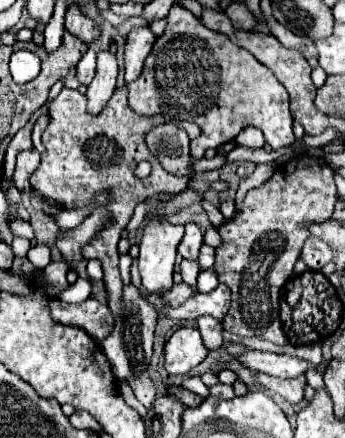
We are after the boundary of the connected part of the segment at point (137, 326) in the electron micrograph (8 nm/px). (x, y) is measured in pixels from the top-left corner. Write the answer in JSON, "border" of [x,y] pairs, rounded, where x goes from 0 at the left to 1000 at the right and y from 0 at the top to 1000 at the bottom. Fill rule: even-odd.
{"border":[[[359,653],[359,703],[330,740],[325,763],[296,776],[296,804],[307,808],[307,817],[325,831],[325,849],[336,872],[365,872],[371,881],[383,881],[388,904],[435,936],[446,913],[452,913],[452,881],[435,863],[429,836],[435,836],[435,817],[441,817],[441,772],[446,772],[446,749],[452,749],[452,708],[412,680],[406,662],[377,653]]]}

